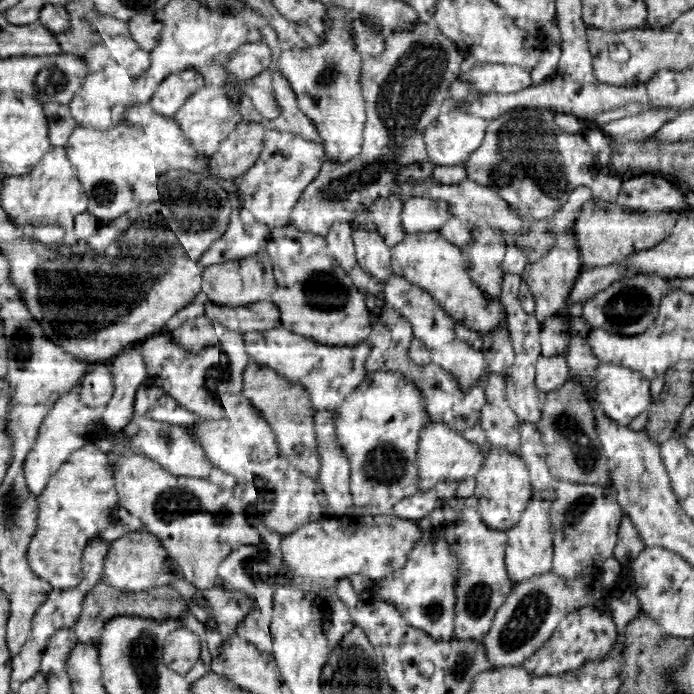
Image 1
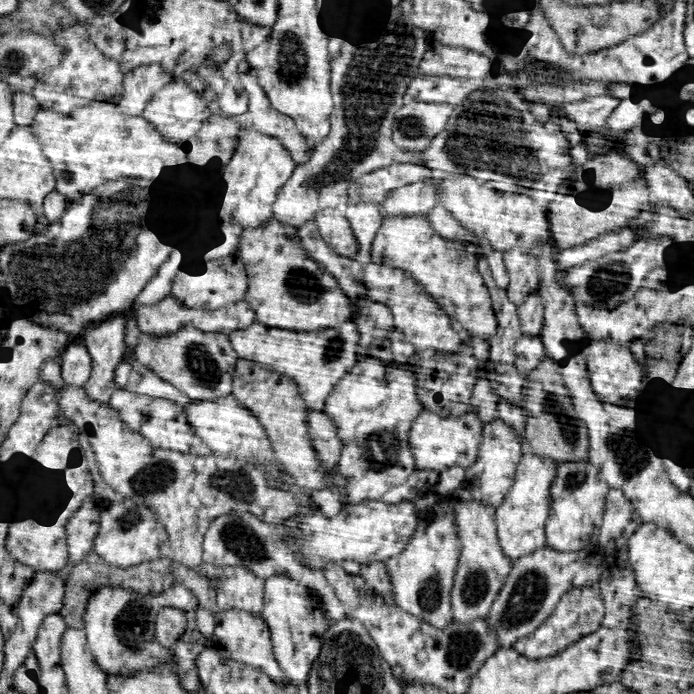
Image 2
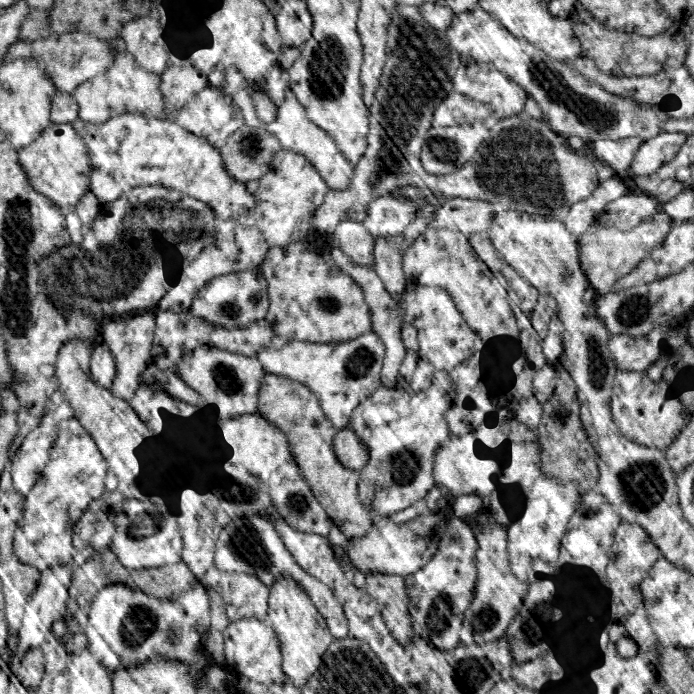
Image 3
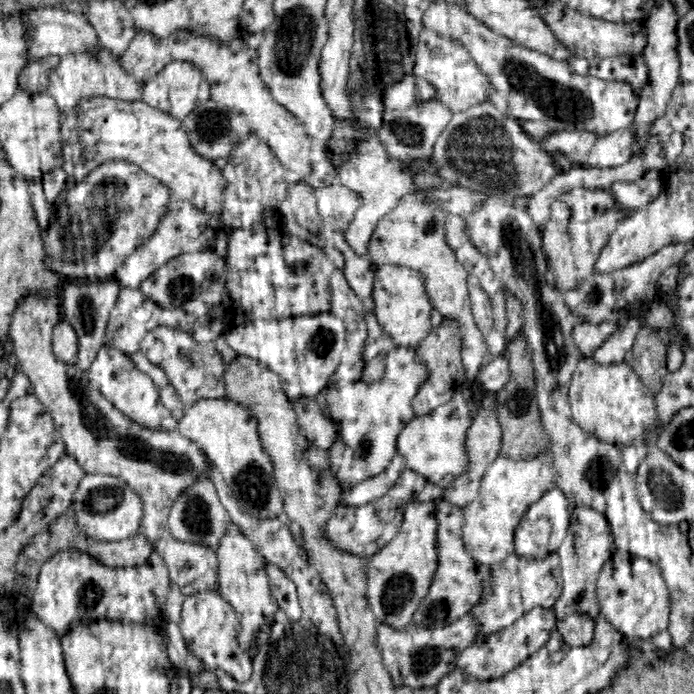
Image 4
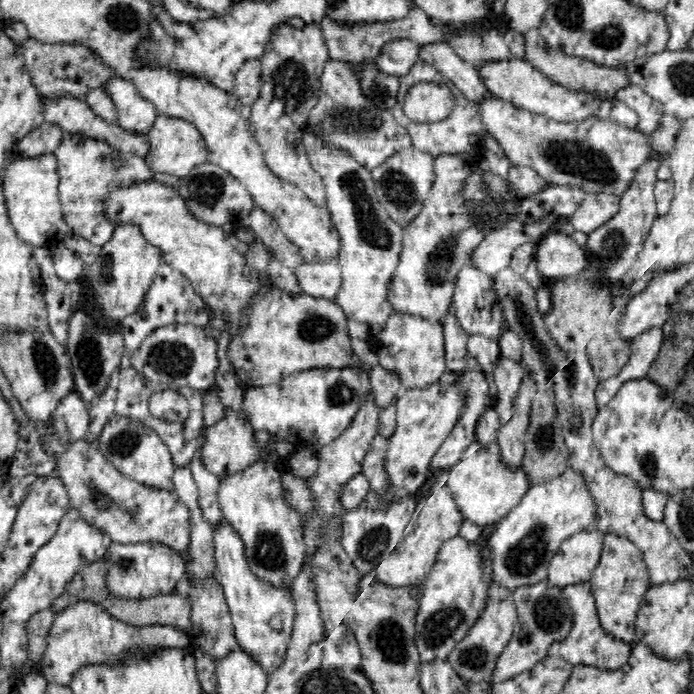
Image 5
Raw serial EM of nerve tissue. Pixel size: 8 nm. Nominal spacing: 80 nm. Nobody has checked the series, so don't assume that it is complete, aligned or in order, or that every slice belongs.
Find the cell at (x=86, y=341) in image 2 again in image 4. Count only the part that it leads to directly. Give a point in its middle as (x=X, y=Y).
(x=87, y=305)

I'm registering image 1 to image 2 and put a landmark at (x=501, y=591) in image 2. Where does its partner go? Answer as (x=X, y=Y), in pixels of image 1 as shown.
(x=506, y=606)

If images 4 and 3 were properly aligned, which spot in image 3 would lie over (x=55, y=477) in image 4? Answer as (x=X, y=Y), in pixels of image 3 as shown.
(x=100, y=501)

